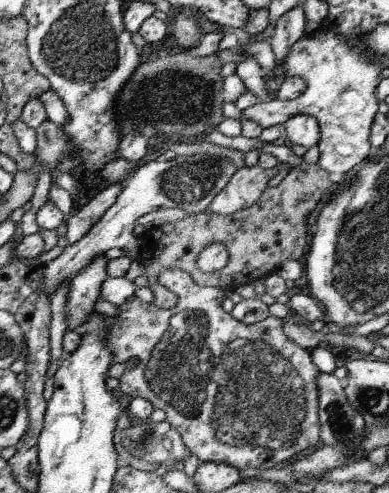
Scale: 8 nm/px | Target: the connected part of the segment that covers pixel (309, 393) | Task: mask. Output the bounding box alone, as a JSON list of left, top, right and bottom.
[106,269,320,473]

